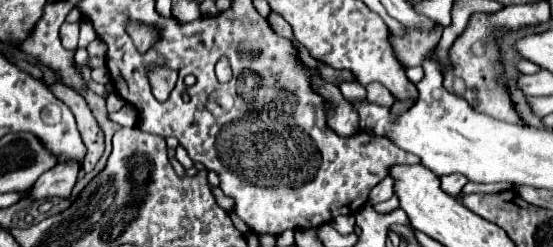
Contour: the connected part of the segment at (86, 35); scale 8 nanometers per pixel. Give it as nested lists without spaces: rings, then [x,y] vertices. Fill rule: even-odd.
[[[80,21],[80,41],[78,41],[78,47],[88,47],[90,41],[96,39],[96,31],[92,29],[92,23],[90,21]]]

